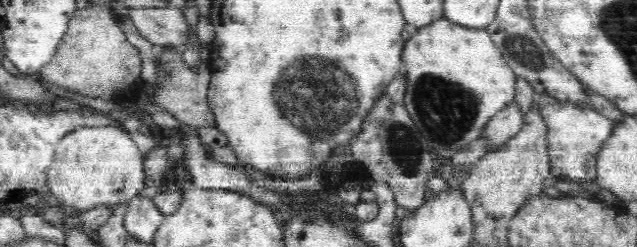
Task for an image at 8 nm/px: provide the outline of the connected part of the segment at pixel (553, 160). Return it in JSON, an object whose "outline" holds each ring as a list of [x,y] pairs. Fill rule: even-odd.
{"outline":[[[538,95],[534,107],[547,126],[547,153],[550,174],[572,182],[594,182],[597,178],[596,164],[604,142],[611,138],[615,122],[590,107],[574,107],[559,102],[549,95]]]}

